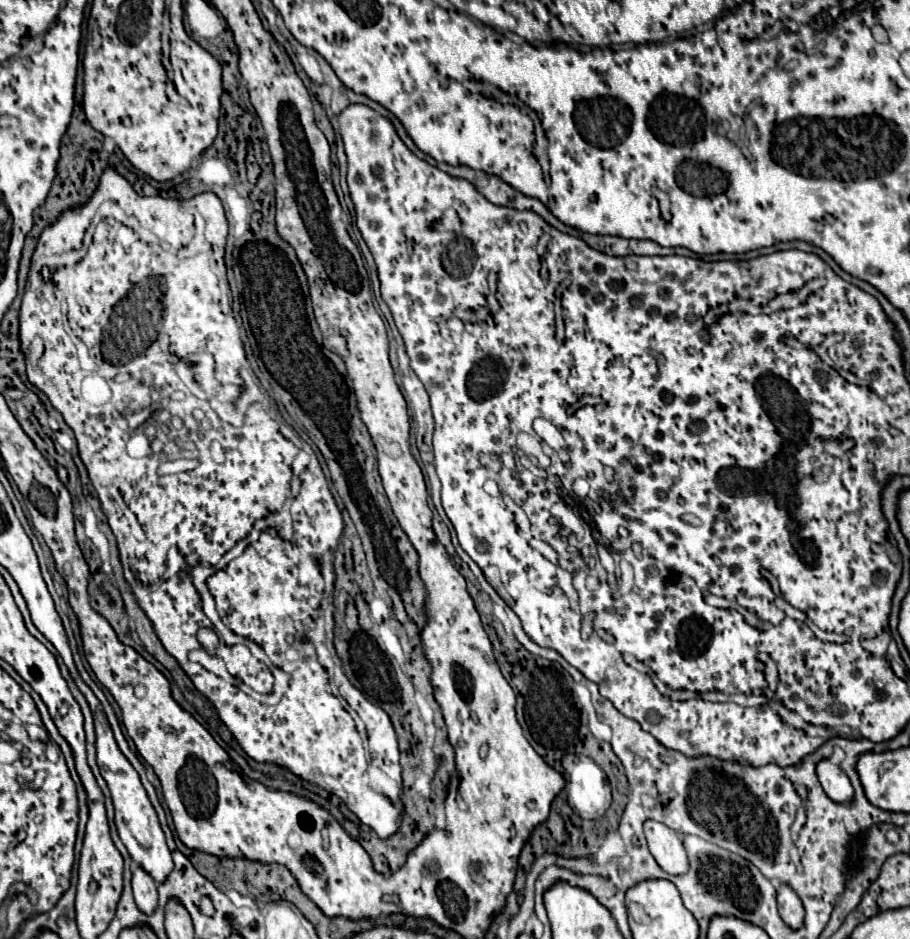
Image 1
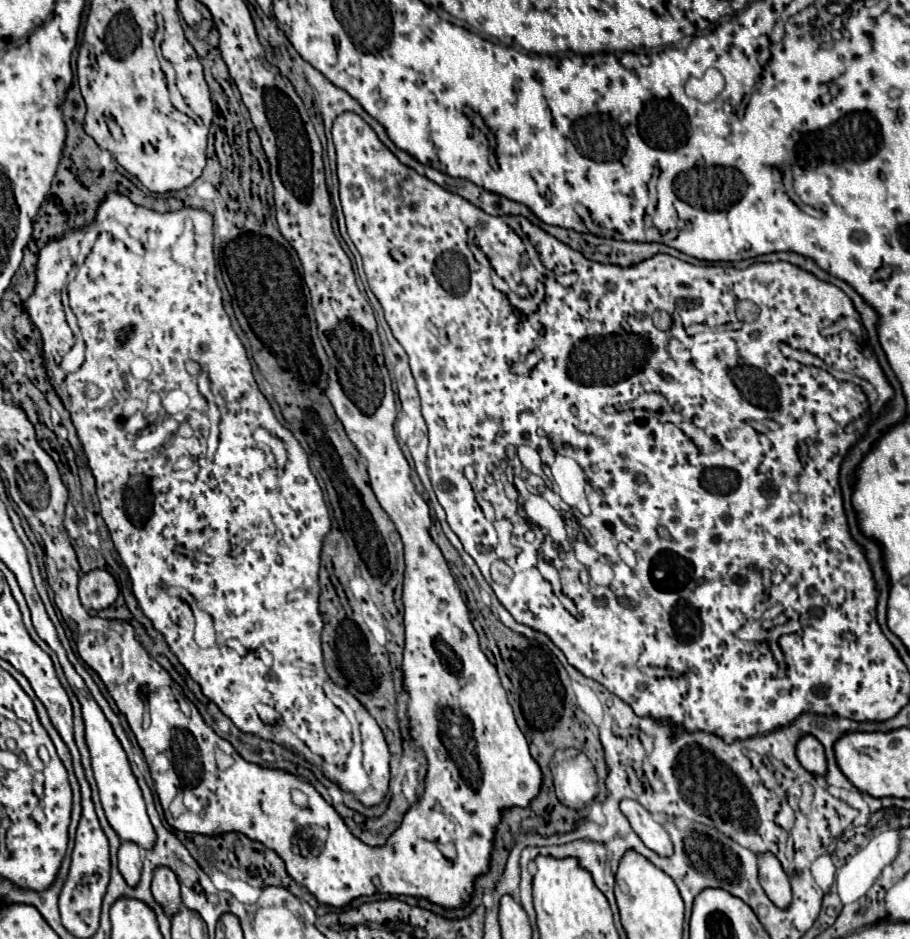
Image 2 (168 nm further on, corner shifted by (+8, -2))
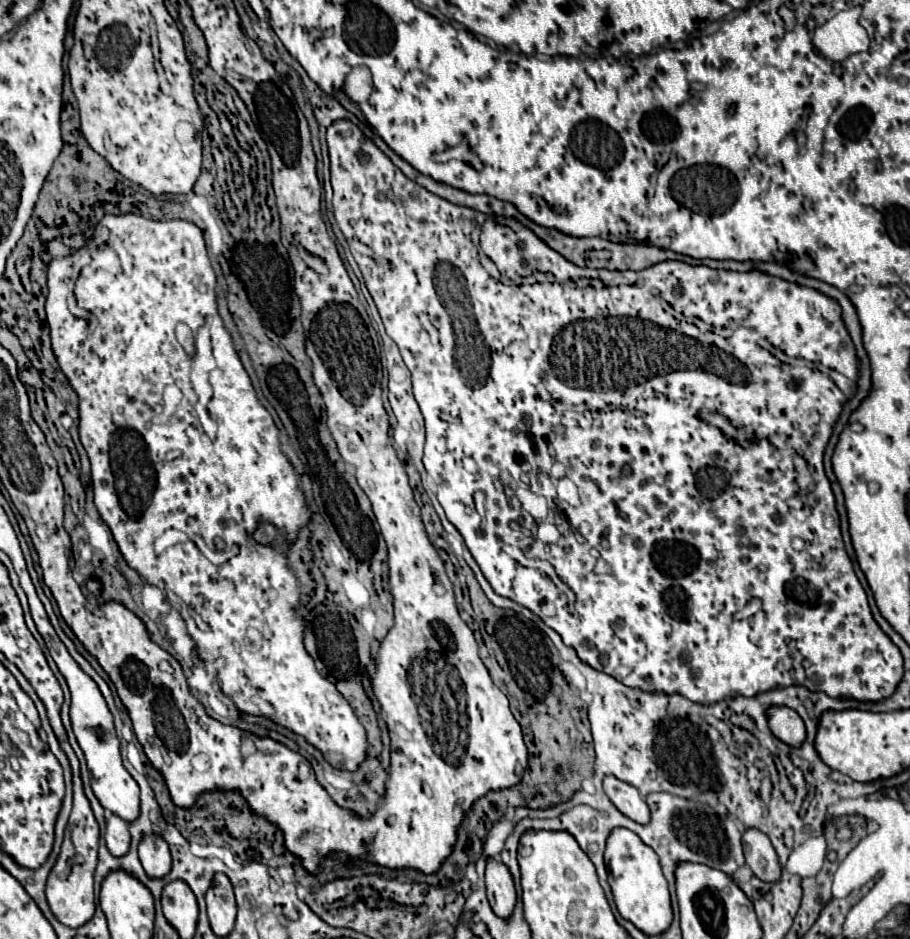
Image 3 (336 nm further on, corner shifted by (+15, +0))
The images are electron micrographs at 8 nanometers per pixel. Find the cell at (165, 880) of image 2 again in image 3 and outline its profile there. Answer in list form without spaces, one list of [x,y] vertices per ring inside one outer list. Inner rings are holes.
[[[157,833],[145,835],[141,839],[141,843],[139,843],[139,859],[141,859],[147,875],[153,877],[153,879],[159,879],[159,877],[167,875],[169,869],[171,869],[169,845]]]

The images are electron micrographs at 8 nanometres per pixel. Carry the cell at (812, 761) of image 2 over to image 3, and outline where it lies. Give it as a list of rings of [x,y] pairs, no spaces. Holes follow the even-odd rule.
[[[783,705],[769,707],[767,723],[769,723],[771,733],[791,747],[801,745],[801,741],[805,739],[805,725],[803,725],[801,717],[797,715],[797,711],[793,711],[789,707],[783,707]]]

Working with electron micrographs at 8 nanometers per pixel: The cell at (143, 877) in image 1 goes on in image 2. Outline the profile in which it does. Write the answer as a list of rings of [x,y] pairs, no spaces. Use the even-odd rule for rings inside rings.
[[[122,843],[118,851],[118,869],[130,887],[140,883],[142,871],[142,853],[134,843]]]

